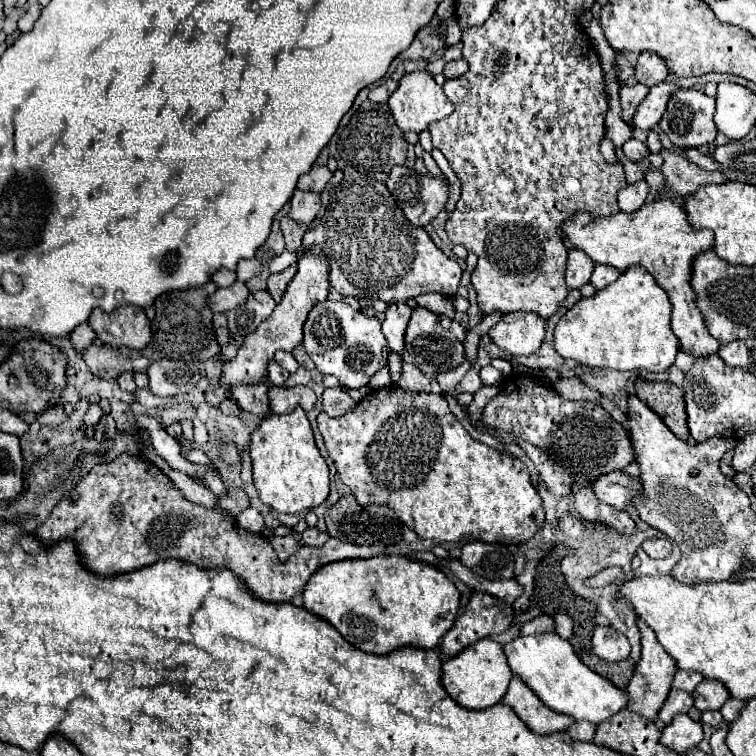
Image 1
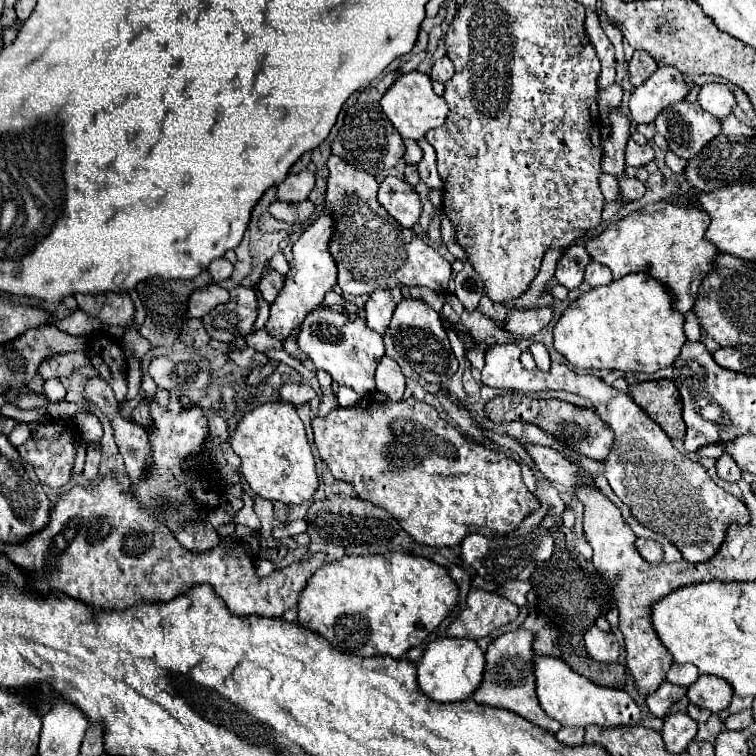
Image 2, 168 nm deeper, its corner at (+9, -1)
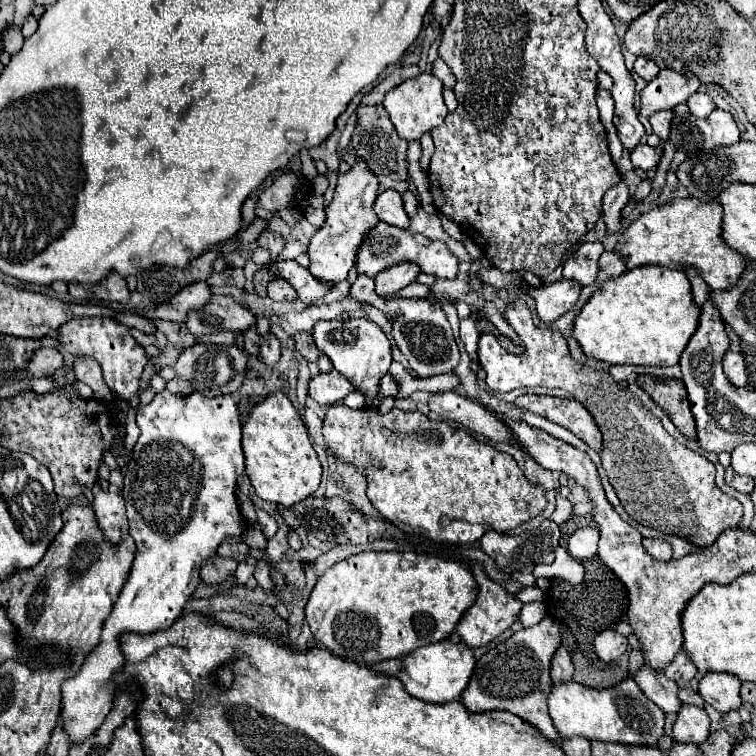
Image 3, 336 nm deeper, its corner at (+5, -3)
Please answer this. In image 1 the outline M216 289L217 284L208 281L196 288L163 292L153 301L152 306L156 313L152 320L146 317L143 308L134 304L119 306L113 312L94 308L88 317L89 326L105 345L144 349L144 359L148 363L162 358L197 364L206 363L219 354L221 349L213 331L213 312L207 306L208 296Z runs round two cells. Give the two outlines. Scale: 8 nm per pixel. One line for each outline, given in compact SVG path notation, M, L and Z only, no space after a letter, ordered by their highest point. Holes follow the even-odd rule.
M208 281L196 288L166 291L155 297L152 306L156 313L150 320L151 340L143 348L146 362L171 358L171 360L201 364L219 354L221 347L213 331L213 312L207 306L208 296L211 296L216 289L217 284Z
M125 304L113 312L94 308L88 322L105 345L143 349L151 340L151 321L146 315L140 306Z

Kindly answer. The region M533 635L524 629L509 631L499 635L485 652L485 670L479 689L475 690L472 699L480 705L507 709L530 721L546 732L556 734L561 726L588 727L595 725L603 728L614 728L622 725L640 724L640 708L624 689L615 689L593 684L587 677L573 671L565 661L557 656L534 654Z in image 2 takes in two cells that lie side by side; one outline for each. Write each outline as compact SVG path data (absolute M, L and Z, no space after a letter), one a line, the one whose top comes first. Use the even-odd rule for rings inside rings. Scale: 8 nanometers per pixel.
M521 628L499 635L485 652L486 666L483 680L479 689L475 690L472 699L480 705L512 711L536 727L556 734L561 729L561 723L543 711L536 695L533 673L533 639L533 635L529 631Z
M533 655L533 673L536 695L543 711L561 726L588 727L595 725L614 728L622 725L640 724L640 708L624 689L593 684L587 677L573 671L557 656Z

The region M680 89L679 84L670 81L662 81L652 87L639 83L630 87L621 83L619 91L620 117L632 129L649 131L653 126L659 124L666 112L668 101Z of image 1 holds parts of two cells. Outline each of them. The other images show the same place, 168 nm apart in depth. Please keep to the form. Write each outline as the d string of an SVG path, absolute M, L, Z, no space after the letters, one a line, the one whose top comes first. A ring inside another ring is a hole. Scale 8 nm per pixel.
M662 81L655 84L655 86L649 87L647 95L636 110L632 129L649 131L653 126L658 125L664 112L666 112L671 96L680 89L679 84L670 81Z
M621 83L619 91L620 117L622 117L623 122L625 122L627 126L632 128L636 110L647 95L648 89L648 86L643 86L643 84L639 83L631 87L625 83Z

